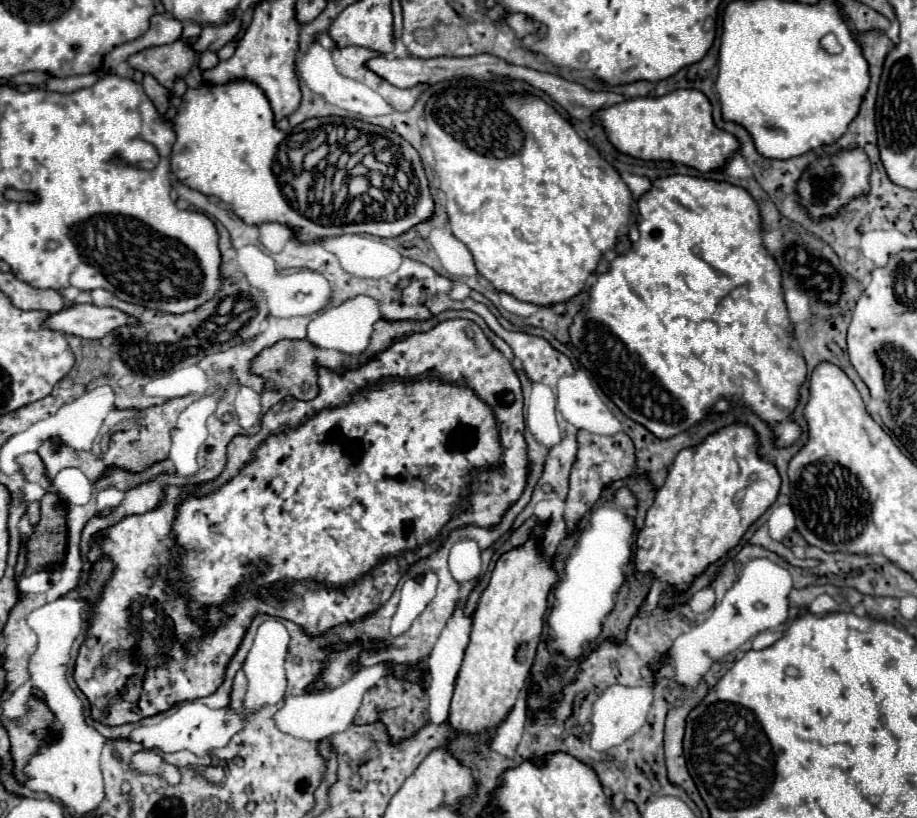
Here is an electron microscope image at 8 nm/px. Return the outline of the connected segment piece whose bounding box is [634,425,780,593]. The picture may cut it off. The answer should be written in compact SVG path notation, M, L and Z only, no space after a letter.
M730 425L714 435L708 435L698 447L690 447L678 453L674 459L666 483L656 491L654 503L646 513L644 529L636 539L634 569L652 573L674 593L684 593L692 581L702 575L708 565L726 557L734 549L750 525L760 519L770 505L774 505L780 493L780 475L774 465L762 461L756 455L756 435L748 425Z

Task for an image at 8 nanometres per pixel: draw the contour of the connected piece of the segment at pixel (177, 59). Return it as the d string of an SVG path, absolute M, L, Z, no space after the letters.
M178 39L168 45L142 49L130 55L128 63L142 73L150 73L160 85L172 87L176 77L184 77L190 71L194 63L194 53L192 49L188 49L186 41Z

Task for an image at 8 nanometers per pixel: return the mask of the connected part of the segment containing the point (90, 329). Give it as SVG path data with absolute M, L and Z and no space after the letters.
M72 305L64 307L60 313L52 313L44 321L44 327L60 333L78 335L82 339L102 339L106 333L126 323L136 323L136 319L110 307Z

